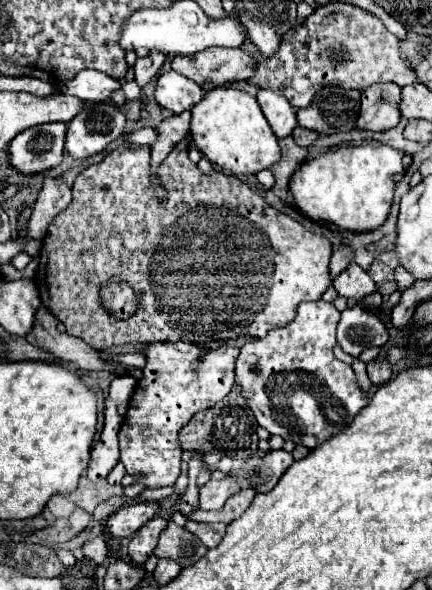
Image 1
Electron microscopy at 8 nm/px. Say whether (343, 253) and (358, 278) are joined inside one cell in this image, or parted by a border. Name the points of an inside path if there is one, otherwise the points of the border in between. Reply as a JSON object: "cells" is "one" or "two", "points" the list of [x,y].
{"cells":"two","points":[[332,279],[335,279],[339,274],[341,274],[341,272],[344,272],[345,268],[349,267],[349,264],[354,263]]}

